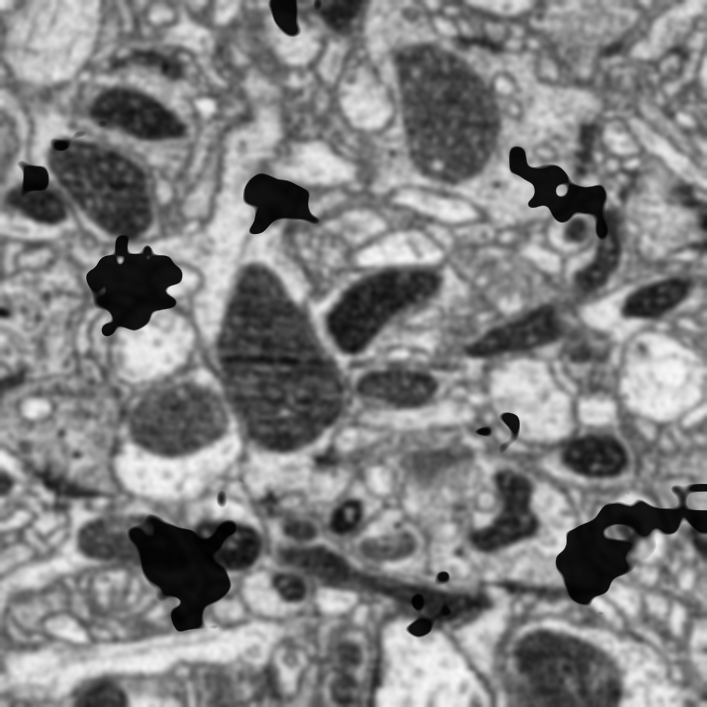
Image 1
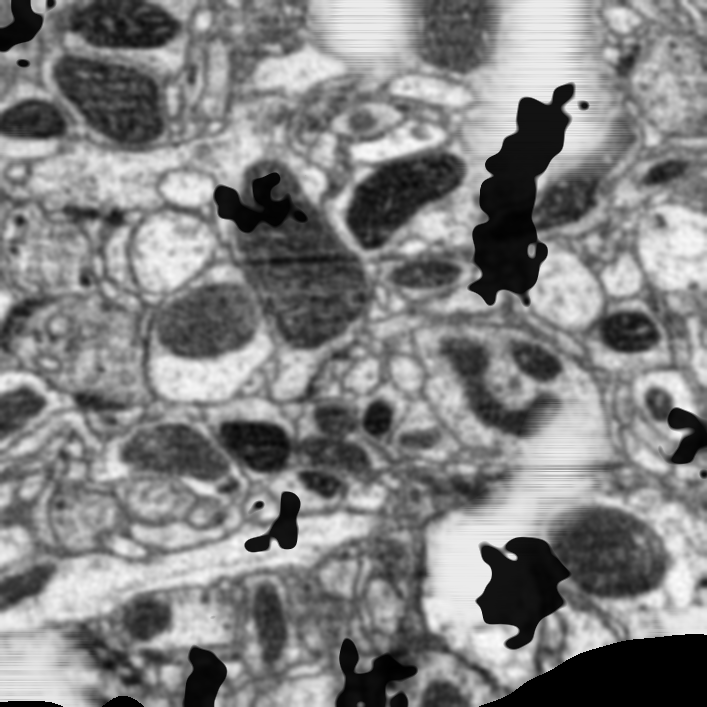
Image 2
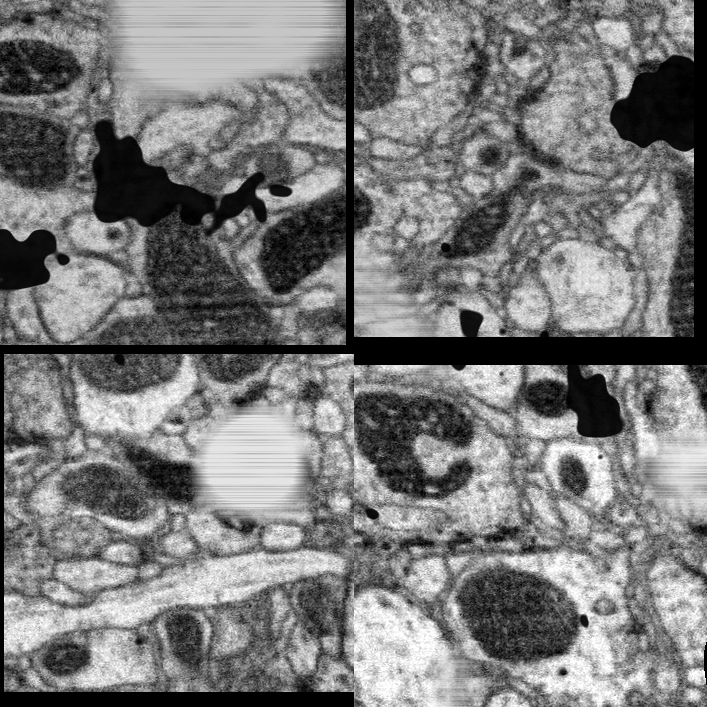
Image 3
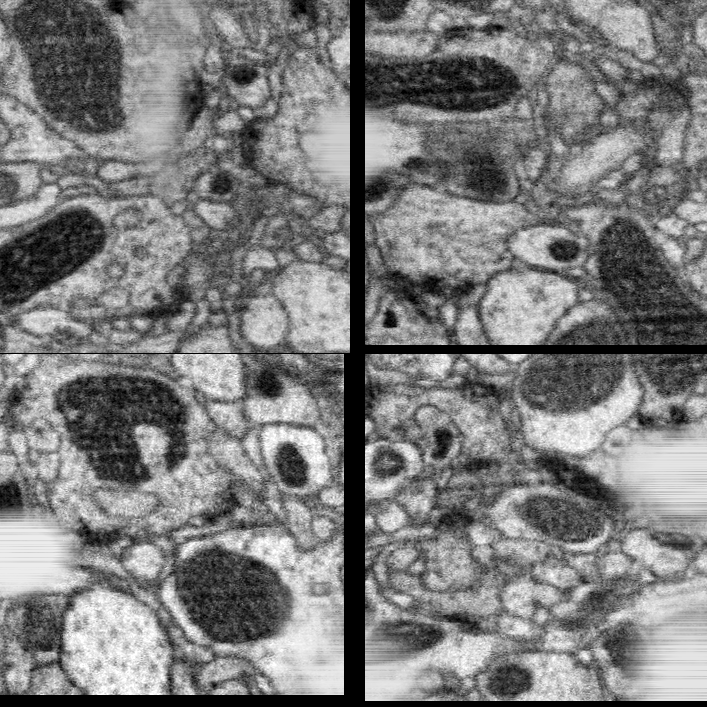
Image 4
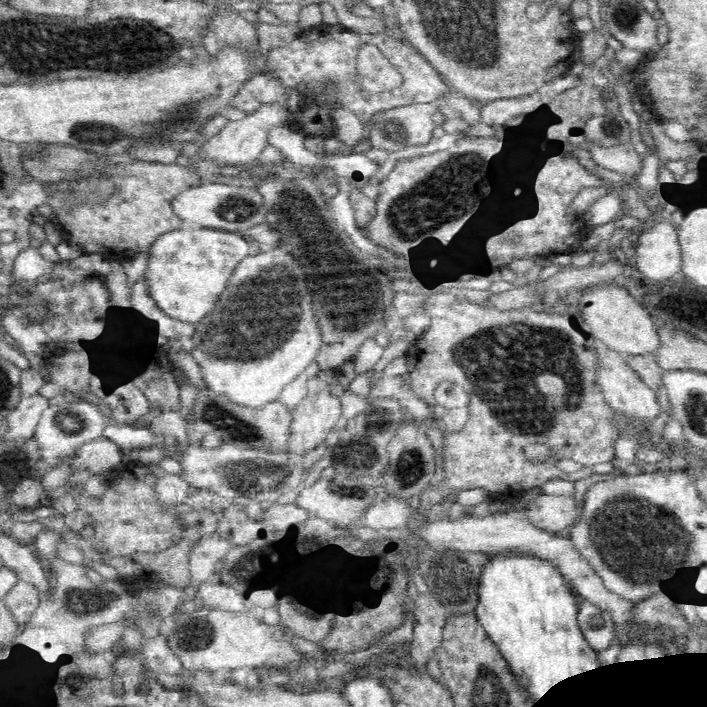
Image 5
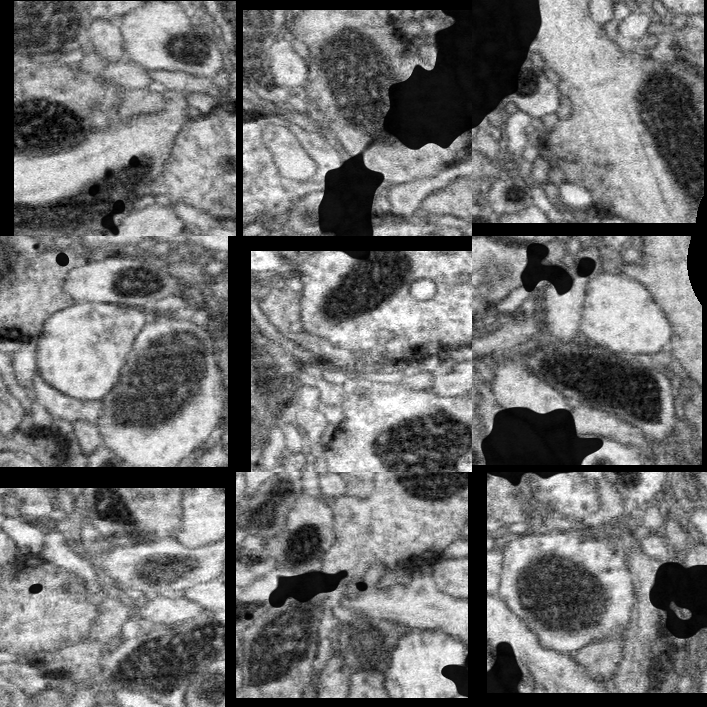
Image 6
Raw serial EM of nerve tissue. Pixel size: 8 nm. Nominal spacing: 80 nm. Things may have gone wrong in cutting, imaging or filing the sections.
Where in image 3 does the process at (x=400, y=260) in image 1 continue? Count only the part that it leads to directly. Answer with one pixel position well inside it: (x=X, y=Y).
(x=325, y=178)

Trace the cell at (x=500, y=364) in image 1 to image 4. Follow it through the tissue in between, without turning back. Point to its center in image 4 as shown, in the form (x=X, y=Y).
(x=216, y=368)

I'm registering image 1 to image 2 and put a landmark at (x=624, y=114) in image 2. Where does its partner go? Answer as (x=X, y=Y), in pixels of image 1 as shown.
(x=614, y=237)

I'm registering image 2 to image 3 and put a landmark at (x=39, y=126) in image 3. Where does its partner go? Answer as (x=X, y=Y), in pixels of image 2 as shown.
(x=130, y=79)

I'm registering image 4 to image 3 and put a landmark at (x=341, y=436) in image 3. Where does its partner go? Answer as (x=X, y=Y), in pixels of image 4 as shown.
(x=54, y=451)

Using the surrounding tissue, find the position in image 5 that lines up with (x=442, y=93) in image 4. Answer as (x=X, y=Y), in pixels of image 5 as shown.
(x=107, y=59)

